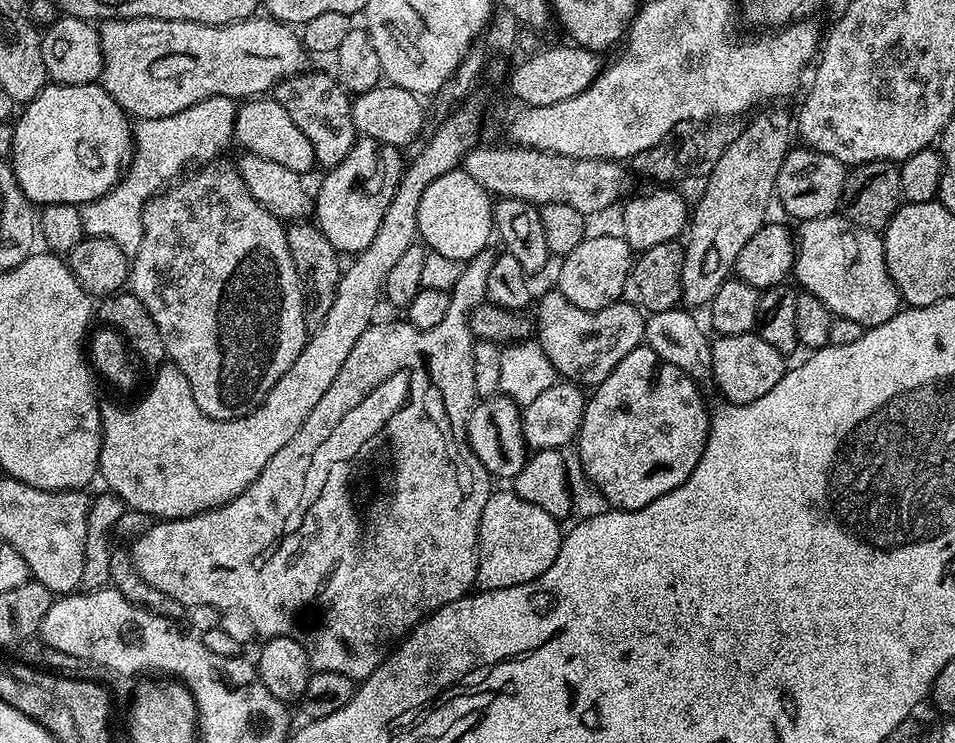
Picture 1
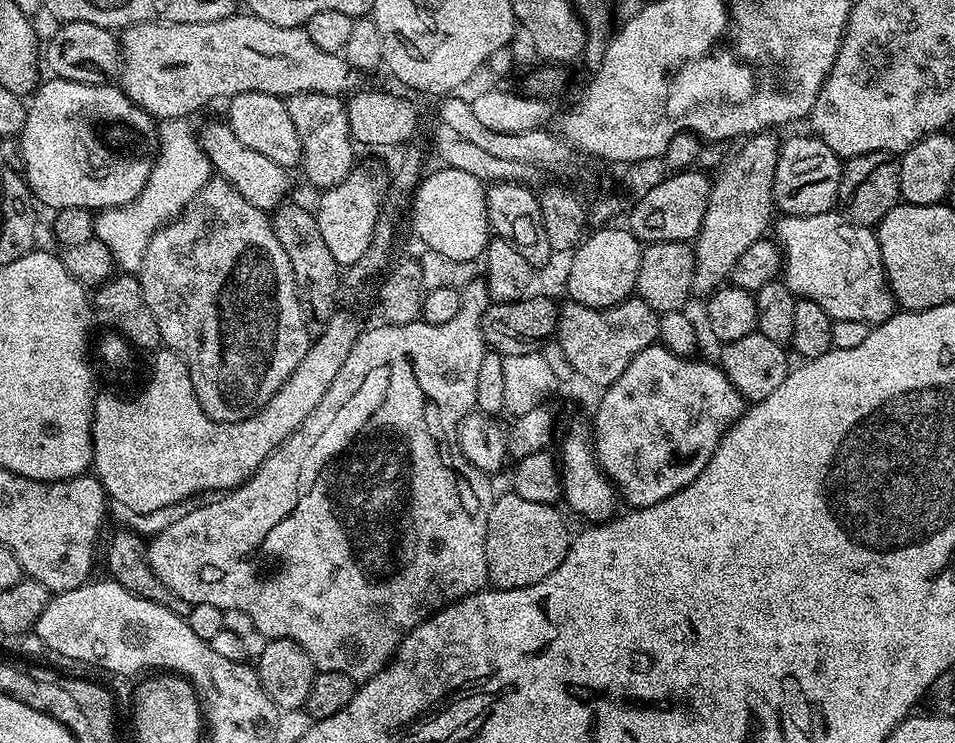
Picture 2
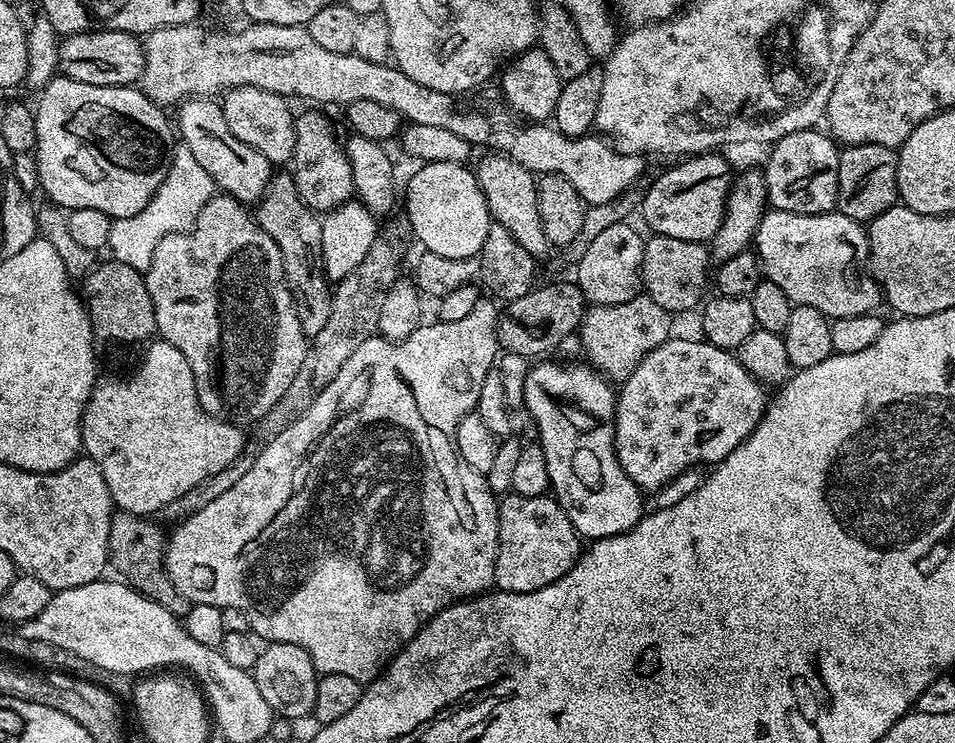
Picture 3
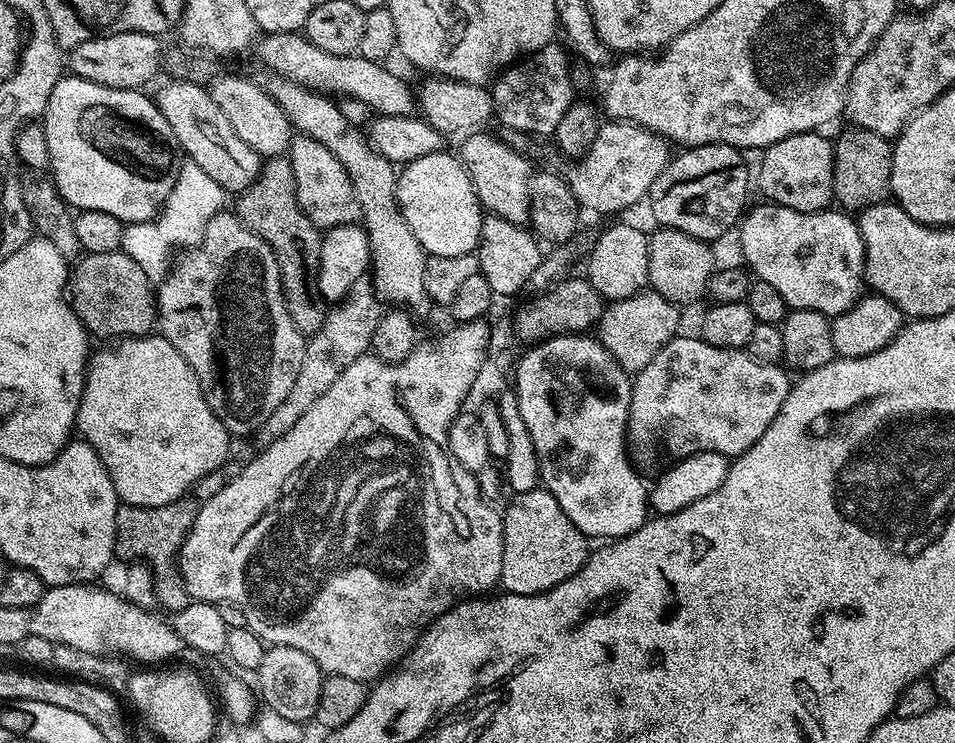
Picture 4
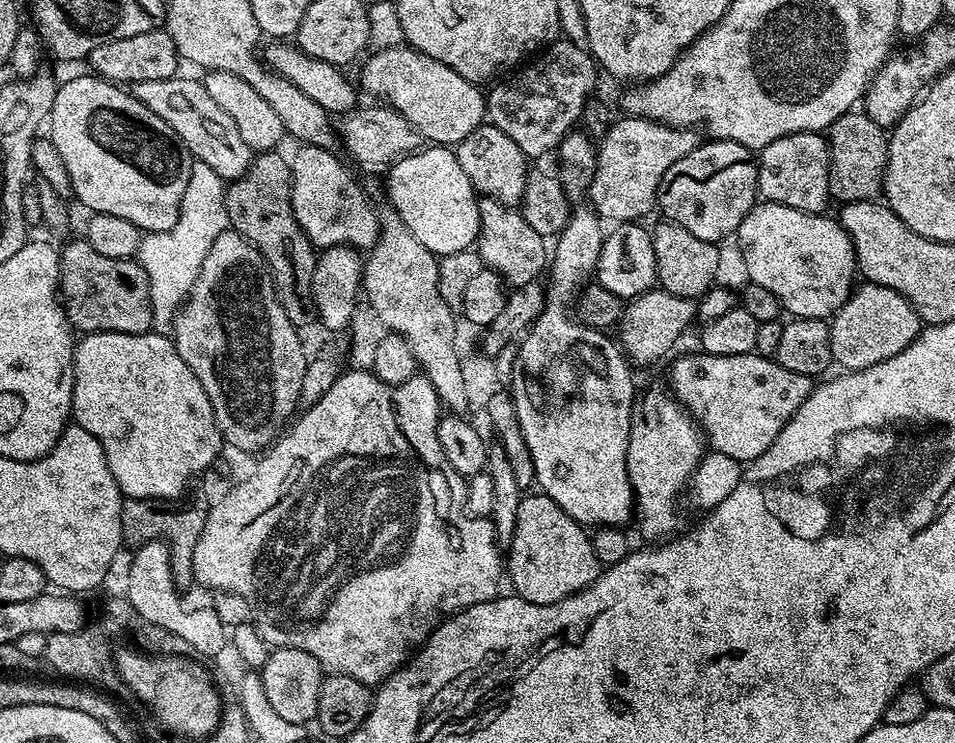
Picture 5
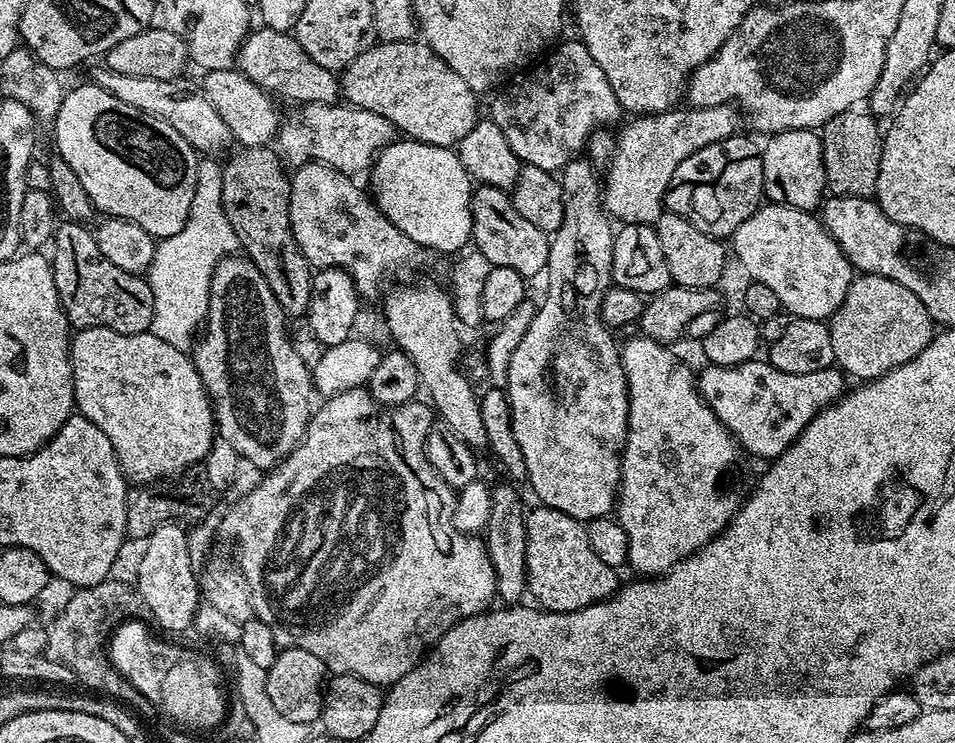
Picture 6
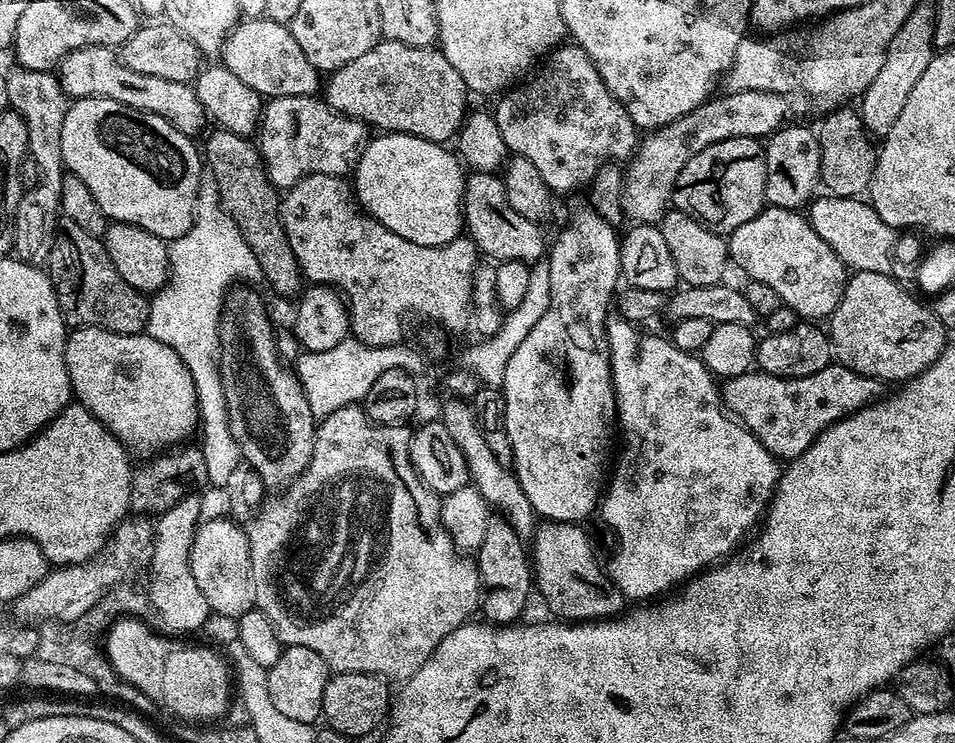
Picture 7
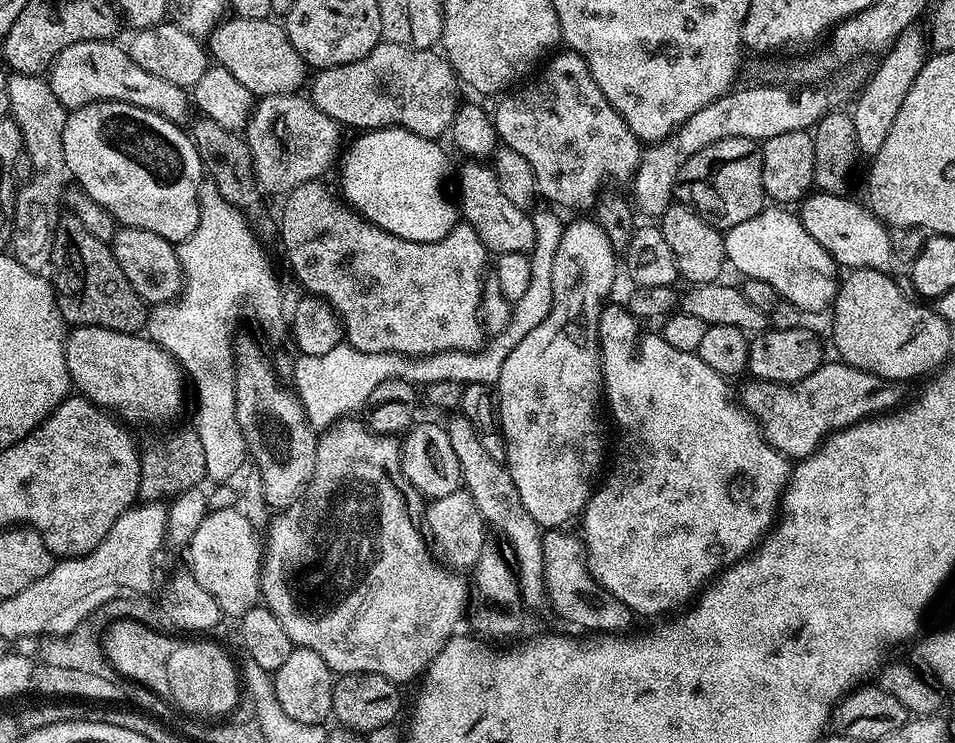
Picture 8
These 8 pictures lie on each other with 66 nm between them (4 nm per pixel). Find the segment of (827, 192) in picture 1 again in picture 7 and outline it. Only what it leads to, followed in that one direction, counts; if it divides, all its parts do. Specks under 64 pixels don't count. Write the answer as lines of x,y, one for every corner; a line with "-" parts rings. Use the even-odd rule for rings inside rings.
789,123
767,137
764,149
766,190
764,199
773,208
800,210
817,195
820,183
820,138
815,131

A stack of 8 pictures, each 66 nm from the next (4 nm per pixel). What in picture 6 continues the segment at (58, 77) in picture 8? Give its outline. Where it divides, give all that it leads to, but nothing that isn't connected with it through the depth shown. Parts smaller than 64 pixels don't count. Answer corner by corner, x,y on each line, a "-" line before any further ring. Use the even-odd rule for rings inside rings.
100,66
94,76
95,83
104,88
110,94
122,98
122,102
127,102
129,106
141,108
144,112
152,116
160,116
190,146
195,148
200,154
220,154
223,148
231,149
234,141
230,134
230,126
222,122
218,110
210,106
210,102
204,97
203,91
192,84
187,84
187,79
177,78
174,80
159,80
158,78
134,78
130,74
118,74
111,72
107,66

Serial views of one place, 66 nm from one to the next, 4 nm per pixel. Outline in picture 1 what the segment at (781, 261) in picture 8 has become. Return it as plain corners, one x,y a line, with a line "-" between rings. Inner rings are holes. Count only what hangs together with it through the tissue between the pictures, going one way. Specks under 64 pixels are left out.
840,214
805,220
799,228
794,265
794,280
797,280
795,283
803,291
817,296
832,311
833,317
850,318
850,322
858,322
867,330
882,322
890,322
890,318
894,318
896,313
901,311
900,292
888,273
883,239
873,229
851,224

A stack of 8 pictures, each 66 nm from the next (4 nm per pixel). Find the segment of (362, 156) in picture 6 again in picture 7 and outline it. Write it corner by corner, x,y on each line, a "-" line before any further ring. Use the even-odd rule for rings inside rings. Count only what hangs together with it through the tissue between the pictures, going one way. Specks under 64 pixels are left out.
313,95
269,99
260,113
259,136
260,158
268,181
277,190
287,190
310,174
347,177
370,132
361,120
343,116

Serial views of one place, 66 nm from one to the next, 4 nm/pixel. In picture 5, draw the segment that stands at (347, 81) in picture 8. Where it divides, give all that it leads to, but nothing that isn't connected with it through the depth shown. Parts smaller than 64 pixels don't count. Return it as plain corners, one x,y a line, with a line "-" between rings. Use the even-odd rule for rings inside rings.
401,46
373,51
371,55
363,61
359,87
364,87
372,96
385,96
392,109
402,114
429,145
458,145
466,134
474,134
478,125
485,123
485,93
450,66
430,58
430,54
422,54
411,46

